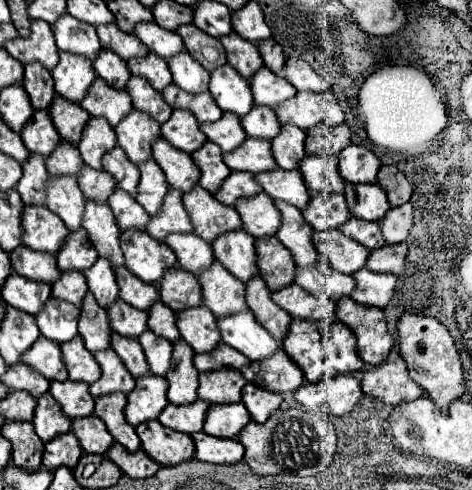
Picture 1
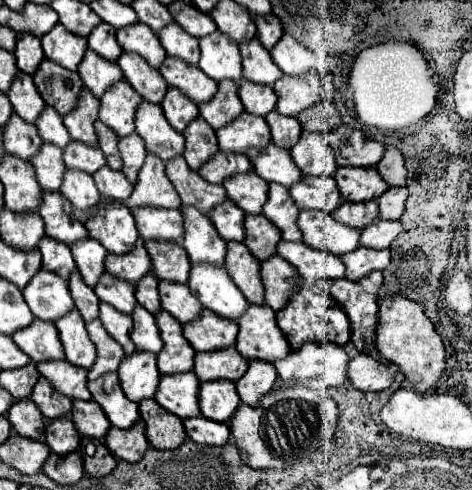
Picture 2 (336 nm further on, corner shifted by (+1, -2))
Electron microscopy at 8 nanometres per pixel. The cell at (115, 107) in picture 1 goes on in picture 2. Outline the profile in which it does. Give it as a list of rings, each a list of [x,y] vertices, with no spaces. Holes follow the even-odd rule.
[[[86,50],[82,62],[78,64],[78,74],[84,82],[84,86],[100,98],[114,82],[122,78],[122,70],[116,62],[106,62],[106,58],[94,54],[92,50]]]

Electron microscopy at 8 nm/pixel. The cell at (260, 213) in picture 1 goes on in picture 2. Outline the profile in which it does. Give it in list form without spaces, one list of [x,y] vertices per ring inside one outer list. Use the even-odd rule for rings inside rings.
[[[256,172],[234,174],[222,182],[228,192],[228,198],[238,204],[246,214],[260,214],[268,198],[268,182],[262,180]]]

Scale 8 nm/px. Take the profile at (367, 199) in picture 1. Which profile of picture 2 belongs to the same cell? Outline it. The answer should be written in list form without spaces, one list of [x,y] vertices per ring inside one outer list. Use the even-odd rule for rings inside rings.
[[[338,168],[336,182],[340,194],[348,202],[366,202],[376,200],[382,190],[386,190],[386,182],[378,174],[376,168]]]

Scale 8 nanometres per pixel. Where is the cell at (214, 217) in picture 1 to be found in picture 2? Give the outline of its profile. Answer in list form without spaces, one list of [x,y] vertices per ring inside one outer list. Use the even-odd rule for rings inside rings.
[[[184,156],[168,160],[166,174],[182,198],[182,204],[194,206],[202,214],[208,214],[208,210],[226,200],[226,190],[220,184],[206,182],[196,170],[186,164]]]

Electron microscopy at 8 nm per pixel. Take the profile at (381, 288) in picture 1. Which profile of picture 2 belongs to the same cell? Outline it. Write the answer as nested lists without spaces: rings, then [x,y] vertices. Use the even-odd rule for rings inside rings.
[[[358,246],[356,250],[342,254],[340,258],[346,264],[346,278],[360,280],[372,270],[384,270],[390,264],[390,250],[370,250]]]

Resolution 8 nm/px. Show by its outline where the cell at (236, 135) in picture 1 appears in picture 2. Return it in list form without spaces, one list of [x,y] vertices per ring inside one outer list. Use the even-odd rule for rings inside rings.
[[[232,80],[218,82],[218,92],[208,102],[200,102],[198,108],[200,108],[200,116],[214,130],[226,126],[228,122],[232,122],[232,118],[236,118],[244,110],[238,96],[238,86]]]

